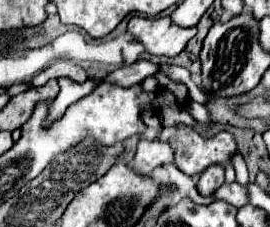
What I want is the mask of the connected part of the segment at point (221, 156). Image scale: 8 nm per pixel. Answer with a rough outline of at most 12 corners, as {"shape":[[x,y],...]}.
{"shape":[[179,125],[169,145],[175,165],[201,175],[237,153],[231,133],[203,137]]}

